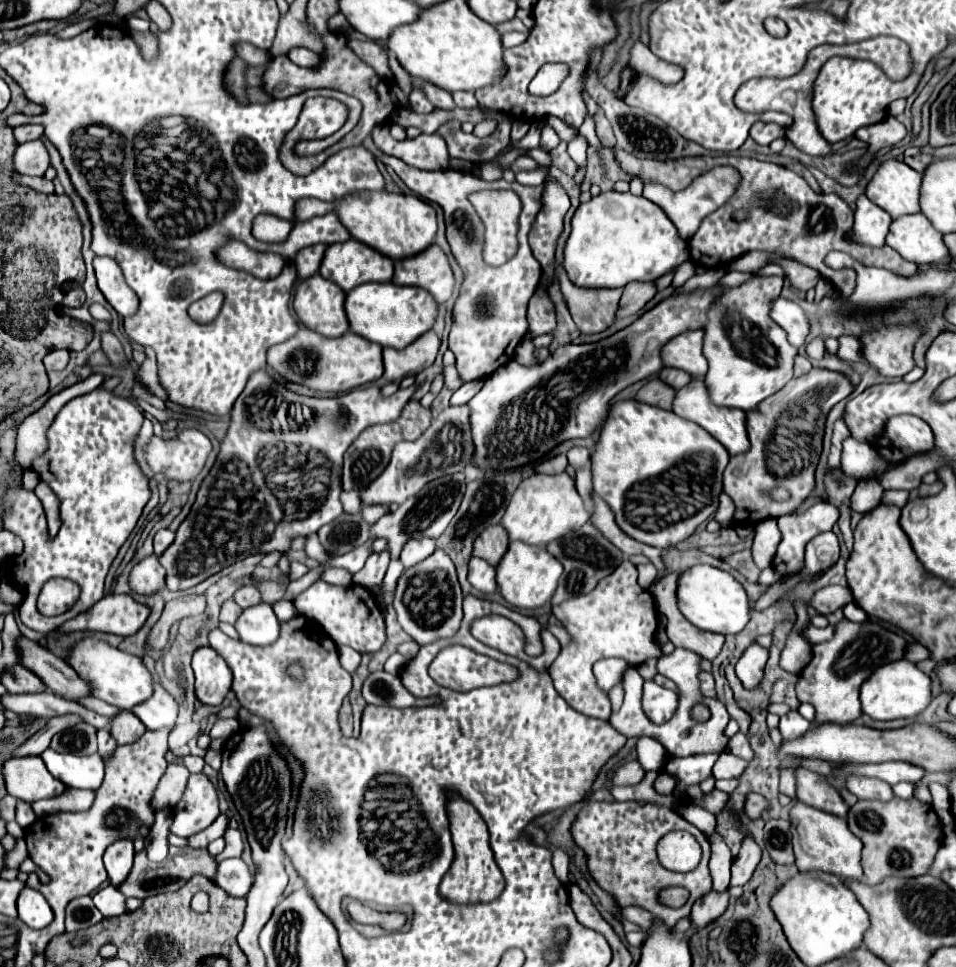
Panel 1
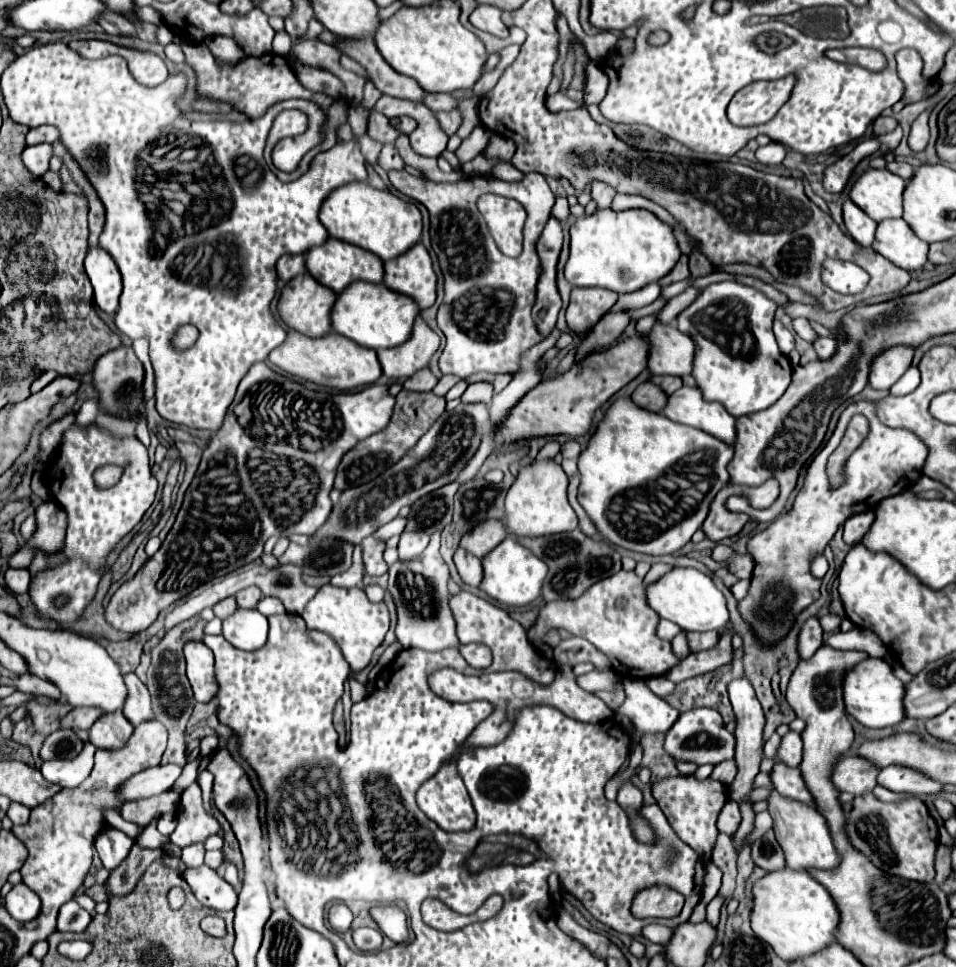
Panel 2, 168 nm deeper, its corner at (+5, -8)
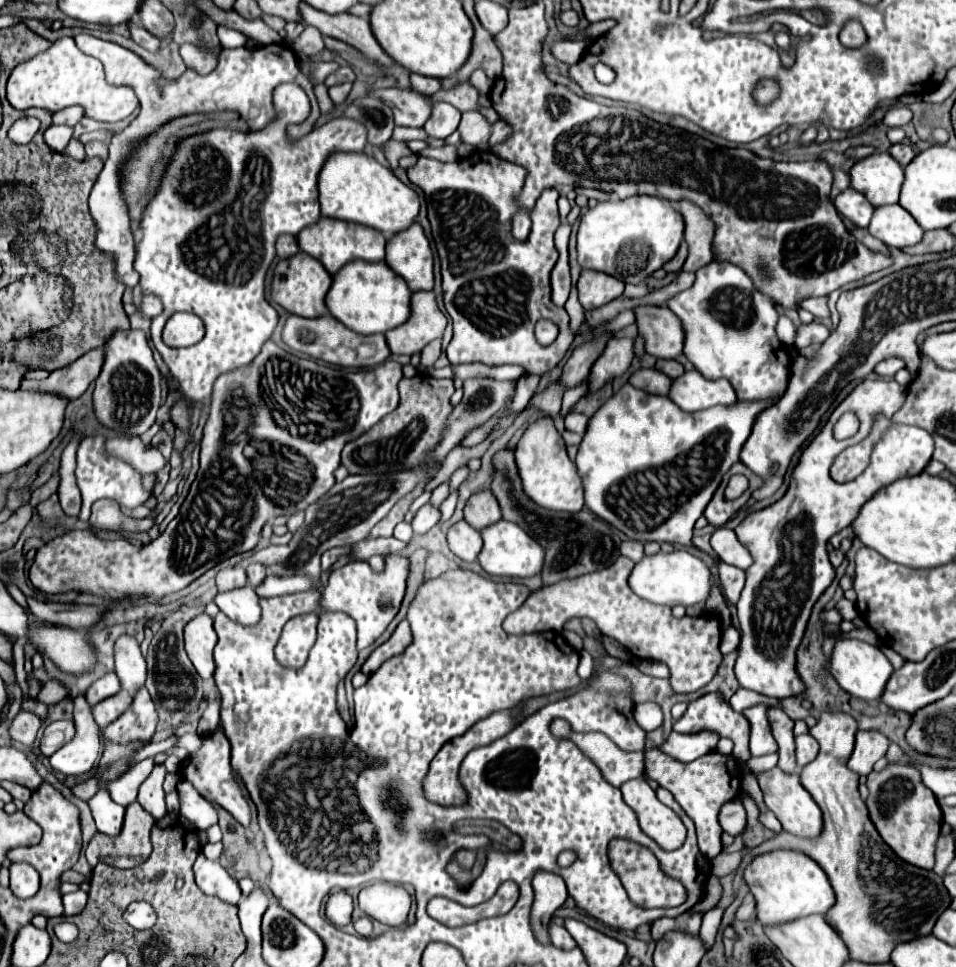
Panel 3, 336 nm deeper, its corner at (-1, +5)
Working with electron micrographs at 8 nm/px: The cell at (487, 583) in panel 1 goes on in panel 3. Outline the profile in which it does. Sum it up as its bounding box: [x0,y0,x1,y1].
[448,521,482,563]

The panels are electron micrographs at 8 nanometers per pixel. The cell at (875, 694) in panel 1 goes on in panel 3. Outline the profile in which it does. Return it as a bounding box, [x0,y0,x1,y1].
[830,641,894,701]

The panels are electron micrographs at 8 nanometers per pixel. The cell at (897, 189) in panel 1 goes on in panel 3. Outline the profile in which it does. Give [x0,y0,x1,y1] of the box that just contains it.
[850,153,904,205]

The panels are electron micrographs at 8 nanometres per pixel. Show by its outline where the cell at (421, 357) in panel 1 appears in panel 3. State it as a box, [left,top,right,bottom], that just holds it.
[386,291,446,355]

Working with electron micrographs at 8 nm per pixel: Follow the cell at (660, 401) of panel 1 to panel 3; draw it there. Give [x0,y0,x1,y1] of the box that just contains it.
[630,369,672,395]

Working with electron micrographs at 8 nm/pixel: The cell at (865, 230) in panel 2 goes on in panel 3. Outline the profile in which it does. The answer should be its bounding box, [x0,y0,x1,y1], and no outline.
[834,189,874,227]

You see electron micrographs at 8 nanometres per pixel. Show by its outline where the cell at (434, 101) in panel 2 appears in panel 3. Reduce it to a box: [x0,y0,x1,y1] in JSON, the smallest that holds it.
[410,73,442,95]

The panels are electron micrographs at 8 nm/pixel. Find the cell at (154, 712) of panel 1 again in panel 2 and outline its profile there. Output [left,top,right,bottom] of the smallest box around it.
[124,674,154,726]

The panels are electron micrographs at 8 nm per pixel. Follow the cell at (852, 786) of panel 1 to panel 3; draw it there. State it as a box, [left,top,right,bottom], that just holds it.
[848,731,890,775]

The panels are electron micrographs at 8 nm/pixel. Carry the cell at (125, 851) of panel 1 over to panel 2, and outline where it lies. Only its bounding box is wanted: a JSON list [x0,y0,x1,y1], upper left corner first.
[94,824,134,870]

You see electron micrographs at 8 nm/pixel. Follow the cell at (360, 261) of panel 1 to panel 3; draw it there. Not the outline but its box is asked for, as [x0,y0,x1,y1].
[298,217,386,275]

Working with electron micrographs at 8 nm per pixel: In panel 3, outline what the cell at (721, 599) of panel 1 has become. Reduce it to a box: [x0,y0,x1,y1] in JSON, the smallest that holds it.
[628,549,712,607]

